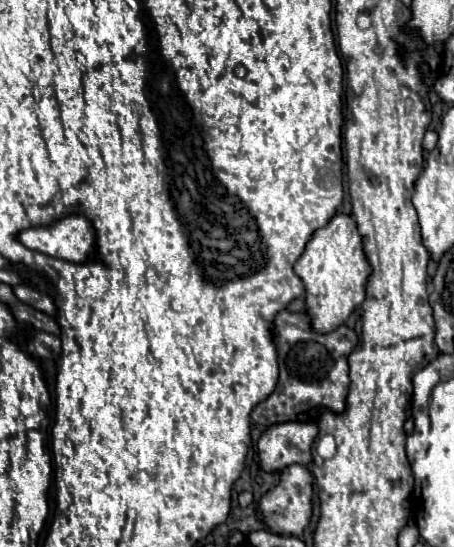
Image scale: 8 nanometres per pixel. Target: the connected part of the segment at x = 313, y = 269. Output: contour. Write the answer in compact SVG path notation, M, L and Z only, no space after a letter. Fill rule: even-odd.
M337 211L329 223L317 229L305 245L303 255L295 263L295 273L305 283L305 301L317 331L327 333L339 327L355 307L365 299L365 283L371 275L371 265L363 251L363 239L353 215Z

